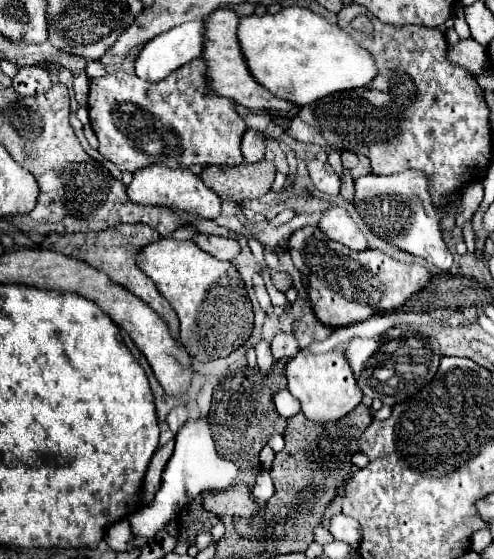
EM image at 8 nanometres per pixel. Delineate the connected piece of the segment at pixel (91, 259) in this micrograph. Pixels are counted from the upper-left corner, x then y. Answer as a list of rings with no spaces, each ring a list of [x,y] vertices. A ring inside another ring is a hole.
[[[118,224],[116,228],[108,228],[104,232],[86,232],[86,234],[48,234],[44,236],[44,242],[40,244],[42,250],[56,250],[62,252],[66,256],[84,260],[86,264],[90,264],[92,268],[98,268],[100,272],[108,274],[112,282],[120,284],[122,288],[126,288],[128,292],[132,292],[134,296],[138,296],[140,300],[144,300],[150,308],[154,308],[156,314],[160,314],[168,328],[170,334],[174,336],[174,340],[178,340],[178,318],[174,308],[166,302],[166,298],[156,290],[156,286],[152,284],[152,280],[136,266],[136,254],[140,252],[140,248],[144,248],[146,244],[152,242],[150,236],[158,236],[156,230],[152,230],[146,224]]]

